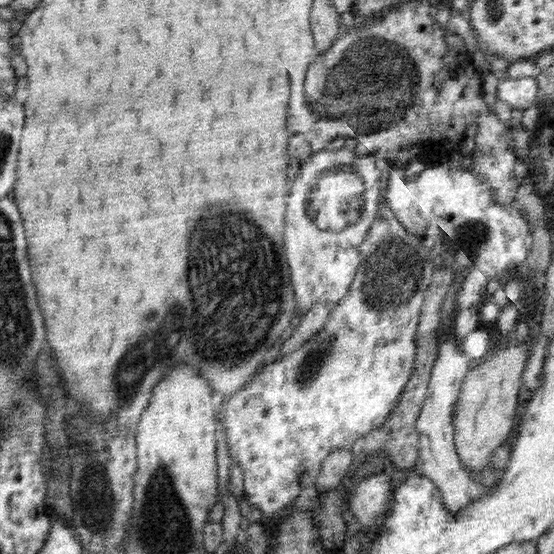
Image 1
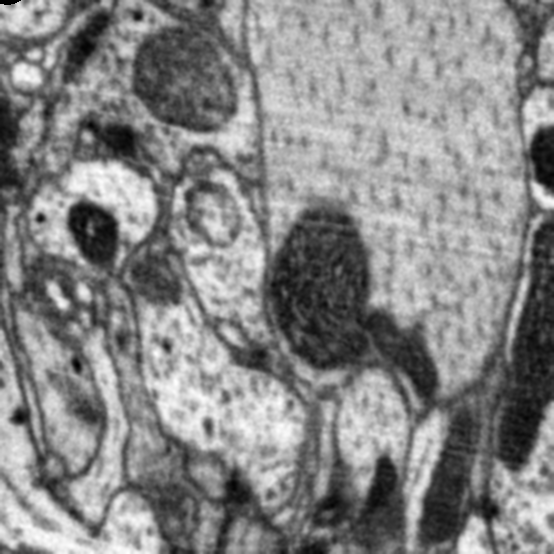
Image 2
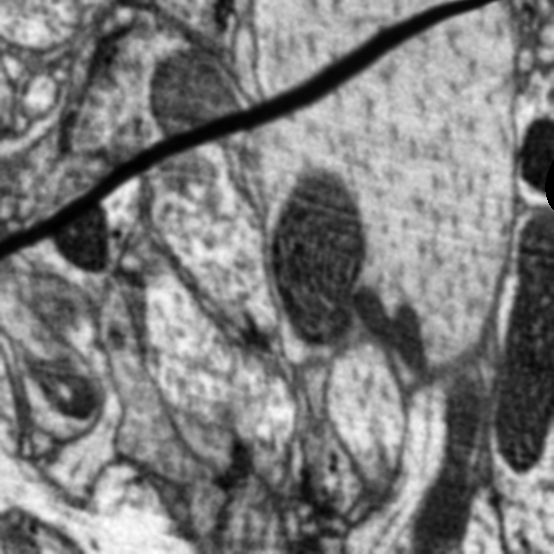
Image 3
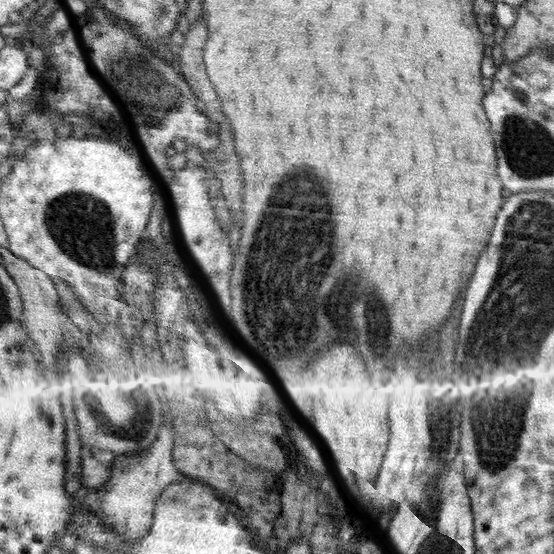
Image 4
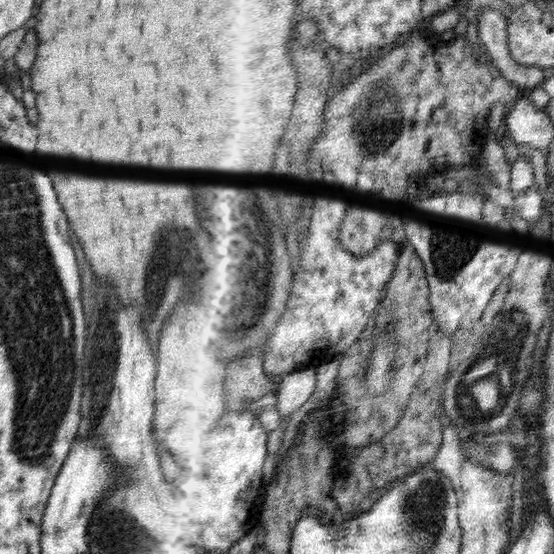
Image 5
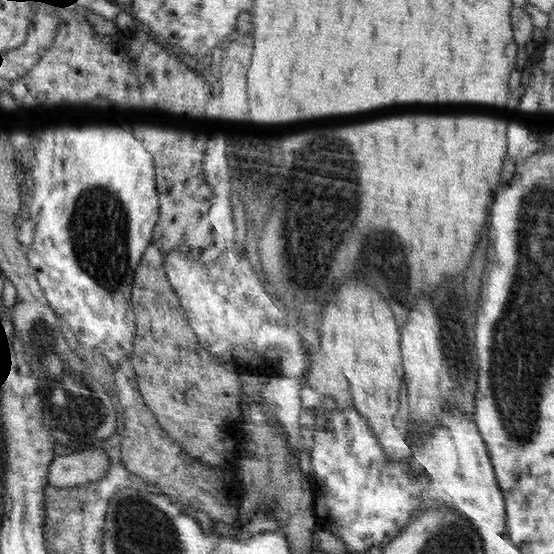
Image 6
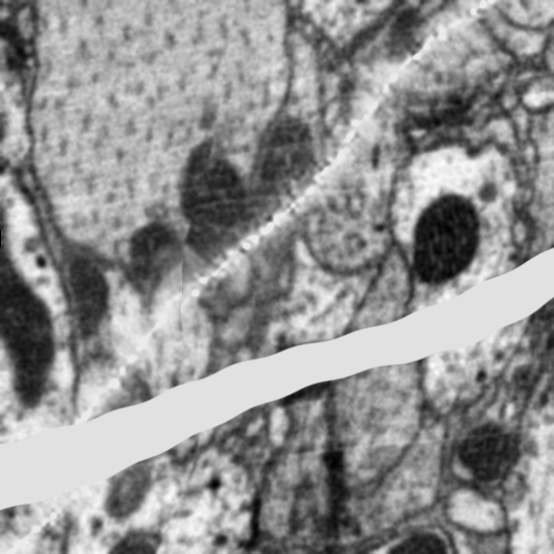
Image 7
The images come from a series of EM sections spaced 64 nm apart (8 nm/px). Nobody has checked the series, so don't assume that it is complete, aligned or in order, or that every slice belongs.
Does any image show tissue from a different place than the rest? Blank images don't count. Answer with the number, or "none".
none

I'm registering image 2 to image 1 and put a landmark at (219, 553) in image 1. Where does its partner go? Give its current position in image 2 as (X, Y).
(328, 549)

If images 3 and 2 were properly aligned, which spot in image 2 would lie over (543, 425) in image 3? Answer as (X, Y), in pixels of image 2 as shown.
(538, 429)

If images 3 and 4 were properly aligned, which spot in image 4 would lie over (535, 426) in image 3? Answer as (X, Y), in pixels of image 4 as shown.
(511, 420)

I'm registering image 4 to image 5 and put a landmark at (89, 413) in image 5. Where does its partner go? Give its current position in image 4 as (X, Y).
(449, 425)

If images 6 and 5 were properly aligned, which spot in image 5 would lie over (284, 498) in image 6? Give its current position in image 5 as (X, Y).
(291, 486)

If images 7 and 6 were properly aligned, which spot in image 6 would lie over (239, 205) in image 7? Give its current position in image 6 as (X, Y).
(299, 180)

